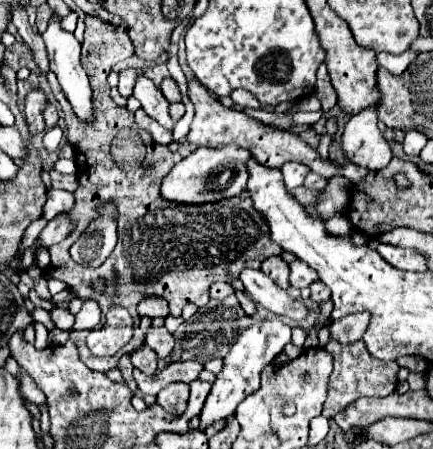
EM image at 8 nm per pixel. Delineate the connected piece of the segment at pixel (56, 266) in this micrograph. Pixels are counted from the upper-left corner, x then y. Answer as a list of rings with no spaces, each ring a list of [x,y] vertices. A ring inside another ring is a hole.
[[[86,15],[86,33],[82,43],[82,65],[90,77],[92,91],[94,91],[94,123],[82,123],[74,113],[70,103],[64,99],[64,93],[58,85],[54,73],[48,73],[48,83],[56,101],[62,105],[64,121],[68,127],[68,139],[76,143],[78,155],[78,181],[80,187],[76,189],[76,205],[68,213],[76,223],[76,231],[64,239],[62,243],[50,247],[50,269],[46,271],[48,279],[58,279],[66,283],[70,291],[74,291],[80,299],[92,299],[90,293],[90,279],[92,277],[106,277],[112,289],[112,299],[118,305],[126,307],[134,319],[134,327],[138,329],[138,303],[146,297],[164,297],[170,303],[170,315],[178,317],[186,303],[194,303],[196,307],[204,307],[210,299],[210,285],[216,281],[234,281],[238,279],[240,271],[246,267],[260,269],[262,259],[270,255],[280,255],[282,249],[270,239],[270,229],[266,227],[266,219],[254,211],[250,197],[246,191],[238,197],[222,199],[218,203],[202,203],[202,205],[180,205],[170,203],[168,199],[160,197],[162,179],[168,175],[170,167],[182,161],[180,153],[170,153],[168,147],[152,143],[152,137],[144,133],[144,143],[148,147],[142,171],[136,171],[136,177],[128,177],[112,159],[110,155],[110,141],[116,131],[134,127],[134,113],[125,106],[119,106],[110,97],[111,87],[108,87],[108,73],[112,65],[118,61],[128,59],[134,53],[130,43],[128,31],[124,27],[112,27],[102,23],[98,17]],[[152,165],[150,175],[144,175],[144,167]],[[96,201],[100,205],[114,203],[118,211],[118,245],[116,251],[110,255],[112,263],[108,261],[98,269],[84,269],[76,265],[68,253],[84,229],[98,217]],[[116,261],[116,263],[114,263]],[[114,267],[114,277],[112,277]]]

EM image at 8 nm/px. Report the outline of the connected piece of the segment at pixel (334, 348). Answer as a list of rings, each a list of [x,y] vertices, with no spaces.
[[[330,341],[328,351],[334,357],[334,371],[332,371],[330,381],[328,381],[328,399],[326,399],[324,411],[322,411],[322,415],[326,415],[328,419],[338,415],[338,411],[344,411],[354,399],[360,399],[360,397],[386,397],[386,395],[396,391],[396,385],[398,385],[396,373],[400,371],[396,361],[386,363],[386,361],[374,359],[366,351],[366,345],[362,341],[352,343],[352,345],[340,345],[336,341]]]

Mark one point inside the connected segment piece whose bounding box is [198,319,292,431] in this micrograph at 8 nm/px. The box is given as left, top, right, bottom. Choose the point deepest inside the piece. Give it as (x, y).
(257, 346)

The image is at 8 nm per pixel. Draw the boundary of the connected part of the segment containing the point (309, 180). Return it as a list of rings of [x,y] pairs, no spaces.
[[[308,173],[303,185],[310,189],[321,190],[325,188],[327,183],[328,181],[326,181],[326,179],[324,179],[323,177],[320,177],[320,175],[318,175],[317,173]]]

